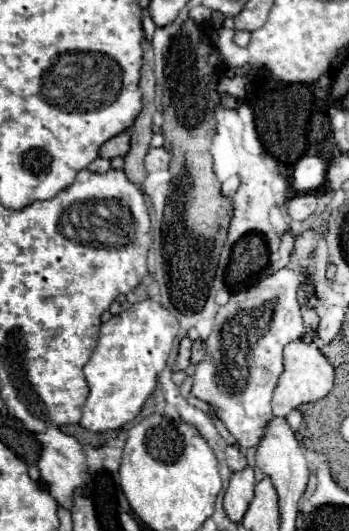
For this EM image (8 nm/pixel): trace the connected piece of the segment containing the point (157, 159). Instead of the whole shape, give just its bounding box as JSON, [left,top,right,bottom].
[146,149,170,171]

